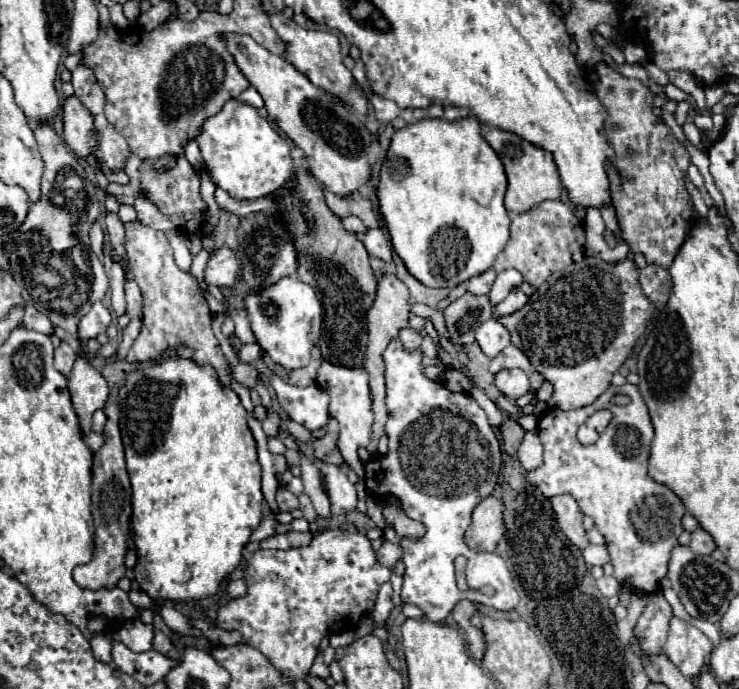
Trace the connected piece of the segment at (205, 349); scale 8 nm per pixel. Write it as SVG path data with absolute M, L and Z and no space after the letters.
M128 222L126 224L126 252L130 260L130 270L142 290L144 296L144 316L142 328L138 338L134 340L132 348L128 350L128 362L146 362L158 358L158 354L166 352L168 348L176 348L180 344L194 350L192 360L198 364L210 364L220 380L228 384L230 370L224 354L220 352L218 340L212 332L212 320L194 320L194 276L184 274L174 264L172 246L168 244L166 236L158 230L144 226L142 222Z

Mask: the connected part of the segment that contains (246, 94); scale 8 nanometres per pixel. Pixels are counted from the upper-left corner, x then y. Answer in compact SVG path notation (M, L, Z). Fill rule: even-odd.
M252 86L246 88L240 96L236 96L236 100L238 100L238 102L244 102L244 104L248 104L248 106L254 106L254 108L262 108L262 106L264 106L260 94L258 94L256 88L252 88Z

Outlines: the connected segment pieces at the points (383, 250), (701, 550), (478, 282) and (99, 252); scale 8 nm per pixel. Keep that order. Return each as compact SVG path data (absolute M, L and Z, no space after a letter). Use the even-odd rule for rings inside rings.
M368 230L364 234L364 246L368 250L368 254L372 256L378 256L380 260L384 260L388 266L392 266L392 246L390 246L390 240L388 236L382 232L382 230Z
M698 528L698 530L692 532L690 550L696 552L696 554L712 554L716 550L716 542L714 542L714 538L706 530Z
M492 268L486 270L486 272L482 272L482 274L478 274L478 276L474 276L474 278L470 278L470 280L466 282L468 292L478 294L478 296L480 296L480 294L488 294L494 278L496 278L496 272L494 272Z
M94 222L90 228L90 246L92 246L94 254L104 262L104 250L102 250L104 248L104 232L98 222Z

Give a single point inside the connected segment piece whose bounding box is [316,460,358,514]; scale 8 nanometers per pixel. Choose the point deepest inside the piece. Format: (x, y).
(342, 493)

